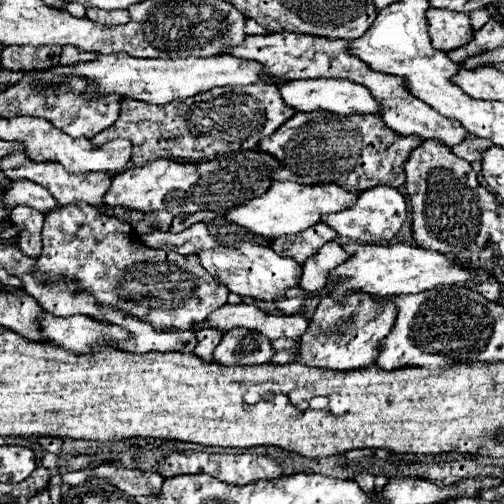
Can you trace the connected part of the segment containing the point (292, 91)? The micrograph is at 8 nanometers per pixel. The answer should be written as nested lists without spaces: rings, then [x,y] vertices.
[[[317,78],[317,80],[291,80],[279,86],[281,98],[287,106],[299,112],[327,110],[335,114],[379,114],[379,102],[371,98],[367,88],[349,82],[349,80],[333,80],[333,78]]]

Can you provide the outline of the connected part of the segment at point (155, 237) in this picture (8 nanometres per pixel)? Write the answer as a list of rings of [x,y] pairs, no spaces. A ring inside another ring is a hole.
[[[205,222],[193,224],[179,234],[173,234],[169,230],[163,232],[163,230],[155,228],[155,230],[141,234],[139,240],[149,248],[173,250],[179,254],[195,254],[195,252],[199,252],[199,248],[215,248],[215,238],[209,234]]]

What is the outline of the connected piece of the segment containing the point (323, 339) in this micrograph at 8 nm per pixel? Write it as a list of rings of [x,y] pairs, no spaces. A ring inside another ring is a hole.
[[[349,292],[347,296],[335,302],[333,298],[327,296],[319,302],[311,320],[311,328],[301,338],[299,362],[331,370],[367,368],[375,362],[375,356],[379,356],[379,346],[387,336],[387,332],[391,332],[393,322],[395,322],[395,304],[391,304],[391,298],[367,296],[365,292]],[[347,318],[353,318],[353,324],[343,334],[331,330],[337,324],[345,322]]]

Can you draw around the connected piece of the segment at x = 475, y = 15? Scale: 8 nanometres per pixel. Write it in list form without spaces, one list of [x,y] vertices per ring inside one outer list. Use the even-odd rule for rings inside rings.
[[[481,8],[481,10],[473,10],[471,14],[471,26],[475,26],[475,30],[481,28],[483,22],[487,22],[491,18],[491,10],[489,8]]]

